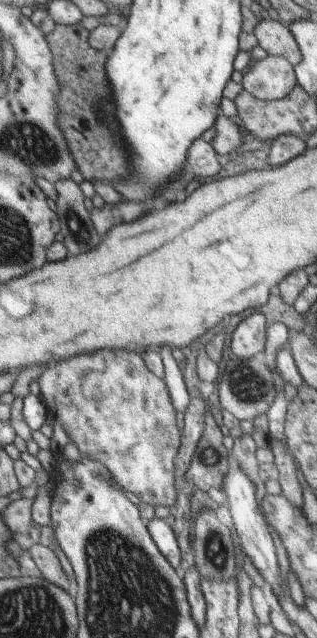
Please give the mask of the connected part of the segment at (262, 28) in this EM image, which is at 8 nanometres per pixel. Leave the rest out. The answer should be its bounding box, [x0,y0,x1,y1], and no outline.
[253,18,301,66]

